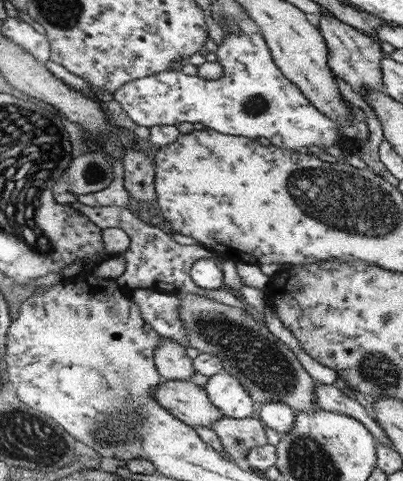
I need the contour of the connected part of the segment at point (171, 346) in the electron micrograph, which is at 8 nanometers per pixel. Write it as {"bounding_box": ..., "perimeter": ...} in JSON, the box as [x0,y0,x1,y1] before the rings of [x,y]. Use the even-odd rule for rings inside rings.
{"bounding_box":[155,337,196,381],"perimeter":[[[162,337],[162,343],[156,350],[155,362],[160,376],[167,381],[191,380],[196,373],[186,346],[167,337]]]}

